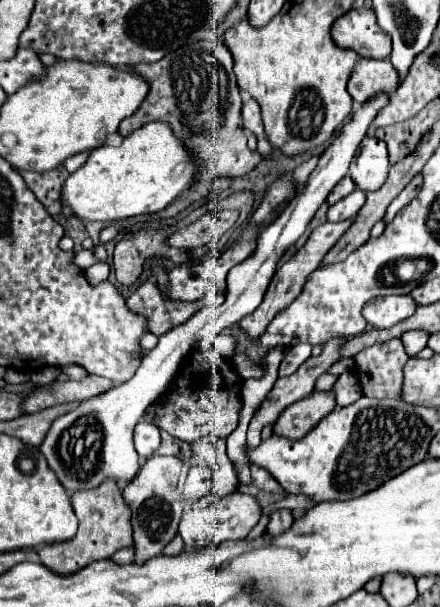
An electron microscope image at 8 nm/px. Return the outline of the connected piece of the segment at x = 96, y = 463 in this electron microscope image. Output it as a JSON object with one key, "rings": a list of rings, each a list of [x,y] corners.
{"rings":[[[379,94],[371,98],[371,102],[365,102],[363,108],[353,114],[351,122],[343,126],[339,138],[335,138],[333,144],[319,158],[319,164],[311,172],[303,190],[289,202],[289,206],[279,214],[279,218],[271,226],[267,226],[267,230],[261,232],[253,254],[245,258],[243,262],[239,262],[235,268],[231,268],[227,276],[227,284],[231,286],[227,288],[225,302],[219,308],[201,308],[185,324],[179,324],[171,332],[163,334],[159,338],[159,344],[151,352],[147,352],[137,374],[129,382],[113,386],[109,392],[87,400],[79,408],[55,420],[55,424],[47,432],[39,450],[45,454],[51,470],[57,474],[59,482],[69,490],[69,494],[81,488],[95,488],[99,486],[99,482],[103,482],[103,478],[115,478],[115,480],[129,482],[137,474],[139,454],[133,446],[133,428],[143,416],[145,408],[155,398],[159,398],[159,394],[167,390],[183,358],[189,354],[193,342],[201,338],[209,338],[209,336],[219,336],[223,330],[227,330],[231,324],[239,322],[243,316],[251,314],[259,306],[275,274],[279,260],[299,240],[299,236],[305,232],[317,208],[325,202],[333,186],[345,176],[349,162],[355,154],[355,148],[367,134],[371,118],[375,118],[377,110],[381,110],[385,104],[387,104],[387,94]]]}

